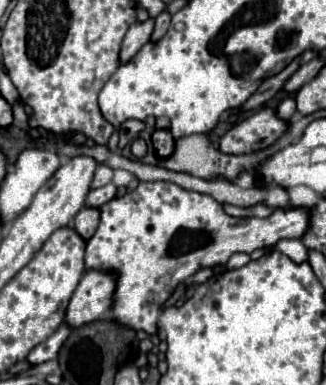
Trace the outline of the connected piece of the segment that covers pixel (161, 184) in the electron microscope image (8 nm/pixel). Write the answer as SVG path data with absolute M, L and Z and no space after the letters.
M140 181L134 191L126 193L124 197L116 197L114 201L108 201L100 207L100 211L102 221L86 247L86 269L106 269L118 273L112 317L118 317L118 321L122 321L124 325L130 325L132 329L142 329L150 335L156 333L164 301L198 269L224 265L236 251L252 253L254 249L274 247L280 239L300 239L310 225L310 207L278 207L266 219L230 217L224 213L222 205L214 197L186 191L180 185L168 181Z

